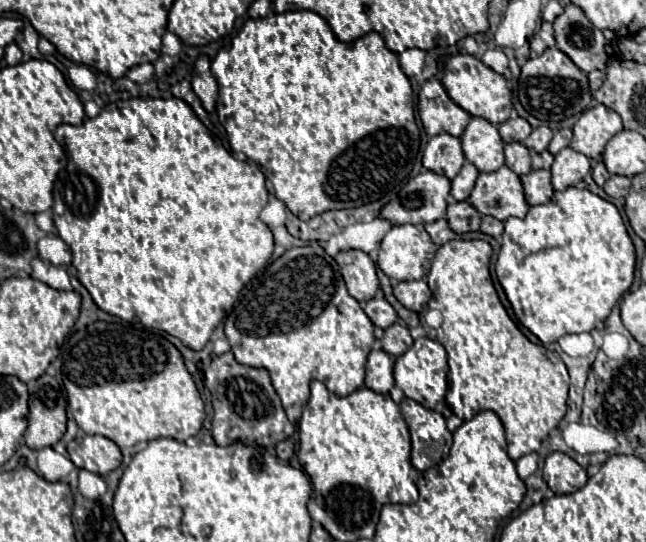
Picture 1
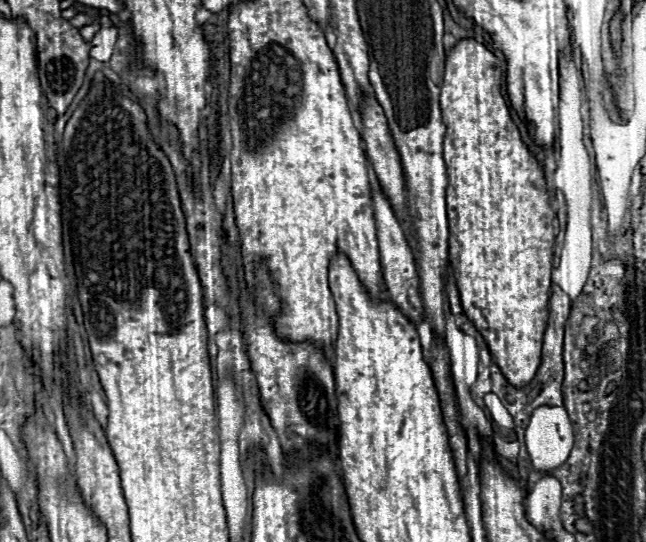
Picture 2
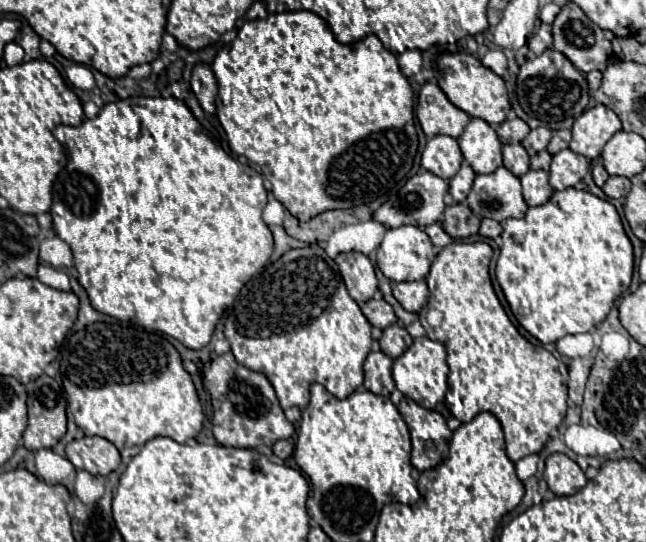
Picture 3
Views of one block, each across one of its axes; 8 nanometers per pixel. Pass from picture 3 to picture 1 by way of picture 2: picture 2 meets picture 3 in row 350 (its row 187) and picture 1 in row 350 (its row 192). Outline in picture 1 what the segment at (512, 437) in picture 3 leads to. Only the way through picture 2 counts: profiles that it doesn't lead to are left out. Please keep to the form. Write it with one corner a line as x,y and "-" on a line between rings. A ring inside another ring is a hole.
458,238
442,244
434,254
434,262
426,276
426,282
432,290
428,308
440,310
444,320
440,328
432,330
421,315
420,324
426,330
428,338
440,342
448,352
450,378
446,402
450,410
462,420
470,420
482,410
496,412
506,430
508,456
512,460
518,460
524,454
536,452
542,440
558,426
558,422
566,414
570,376
564,362
554,352
546,350
542,344
532,344
508,316
490,278
490,256
492,246
486,240

